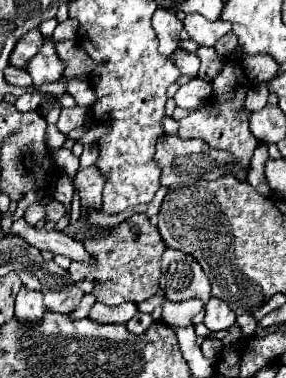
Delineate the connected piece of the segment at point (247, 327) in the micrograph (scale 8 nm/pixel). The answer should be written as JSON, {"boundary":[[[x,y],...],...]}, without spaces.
{"boundary":[[[249,313],[236,317],[236,322],[242,330],[243,336],[251,336],[257,326],[257,320]]]}

